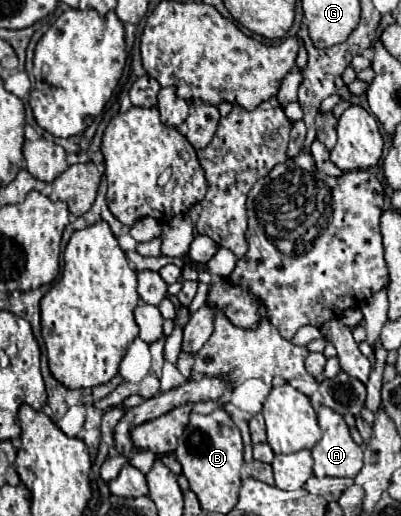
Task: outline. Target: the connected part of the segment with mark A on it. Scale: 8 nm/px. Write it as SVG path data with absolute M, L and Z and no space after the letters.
M325 406L317 410L317 420L323 436L311 450L315 460L313 474L317 478L355 478L363 468L363 448L353 442L345 420Z

